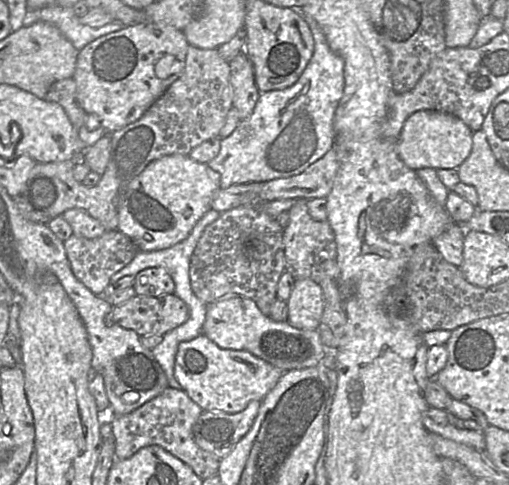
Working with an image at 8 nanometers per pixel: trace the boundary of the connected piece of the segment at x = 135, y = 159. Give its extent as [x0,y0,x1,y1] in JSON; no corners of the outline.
[22,45,233,230]

